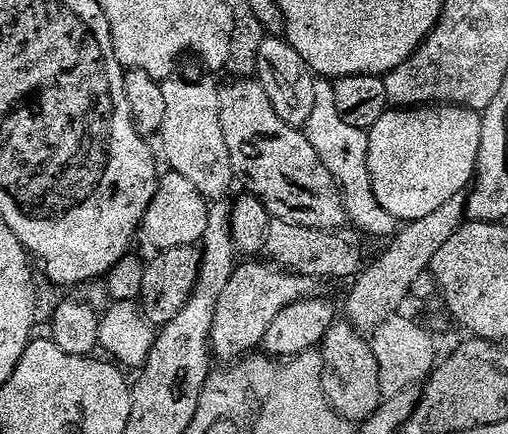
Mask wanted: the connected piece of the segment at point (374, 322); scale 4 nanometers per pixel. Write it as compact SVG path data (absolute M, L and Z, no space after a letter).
M457 195L449 198L449 202L445 202L445 206L441 206L441 210L433 210L433 214L425 214L425 218L417 218L404 223L399 231L390 237L388 244L391 245L372 264L370 261L363 271L354 277L353 283L350 285L350 287L352 286L351 293L347 296L346 319L349 323L364 334L371 334L374 333L375 329L380 328L390 316L396 315L402 309L399 307L406 302L407 295L410 292L412 295L421 274L430 269L433 257L437 255L437 250L441 250L441 246L445 246L445 242L449 242L449 238L453 238L453 234L457 234L457 230L463 227L466 215L467 201L462 195Z

